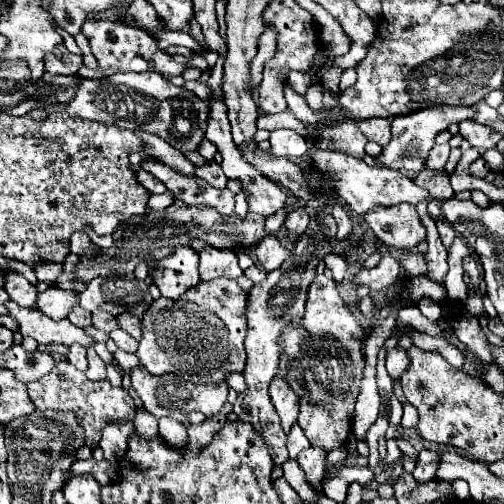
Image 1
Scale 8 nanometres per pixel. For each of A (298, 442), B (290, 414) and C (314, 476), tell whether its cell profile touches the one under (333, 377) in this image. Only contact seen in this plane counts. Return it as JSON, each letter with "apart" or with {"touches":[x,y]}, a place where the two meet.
{"A":{"touches":[304,433]},"B":{"touches":[298,410]},"C":{"touches":[320,448]}}

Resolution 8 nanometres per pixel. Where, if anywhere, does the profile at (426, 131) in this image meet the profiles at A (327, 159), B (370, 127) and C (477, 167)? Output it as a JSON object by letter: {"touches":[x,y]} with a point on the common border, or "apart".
{"A":{"touches":[395,169]},"B":{"touches":[390,133]},"C":"apart"}

